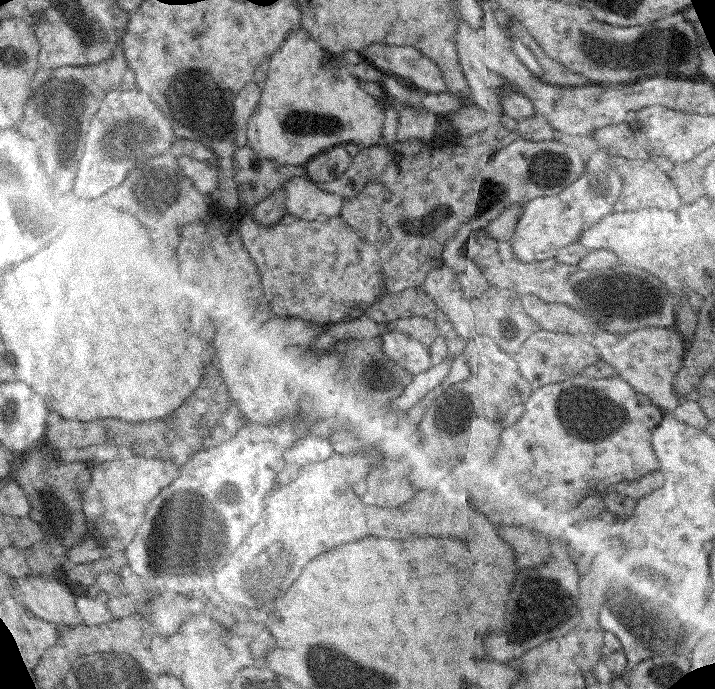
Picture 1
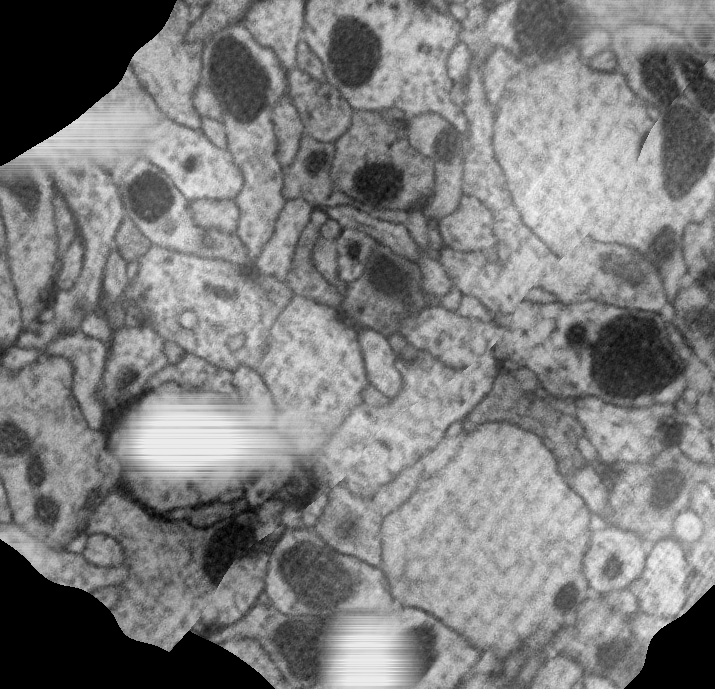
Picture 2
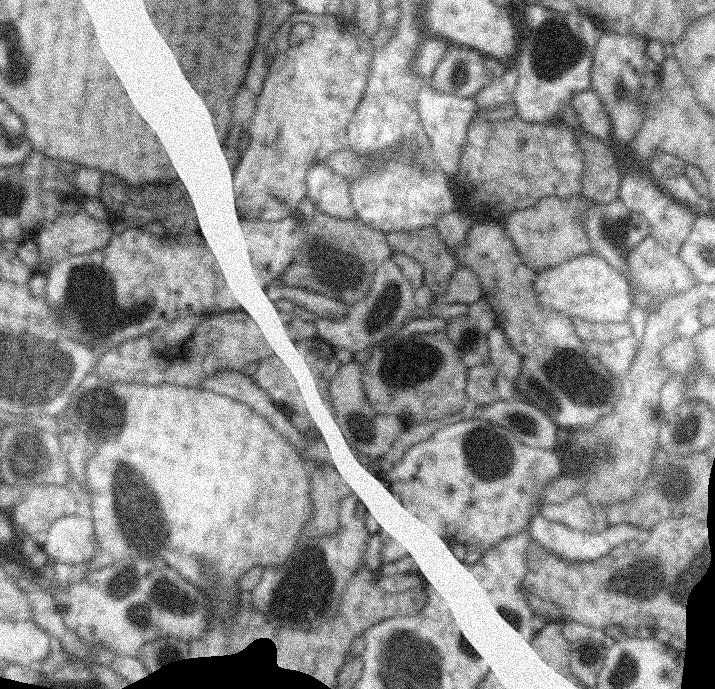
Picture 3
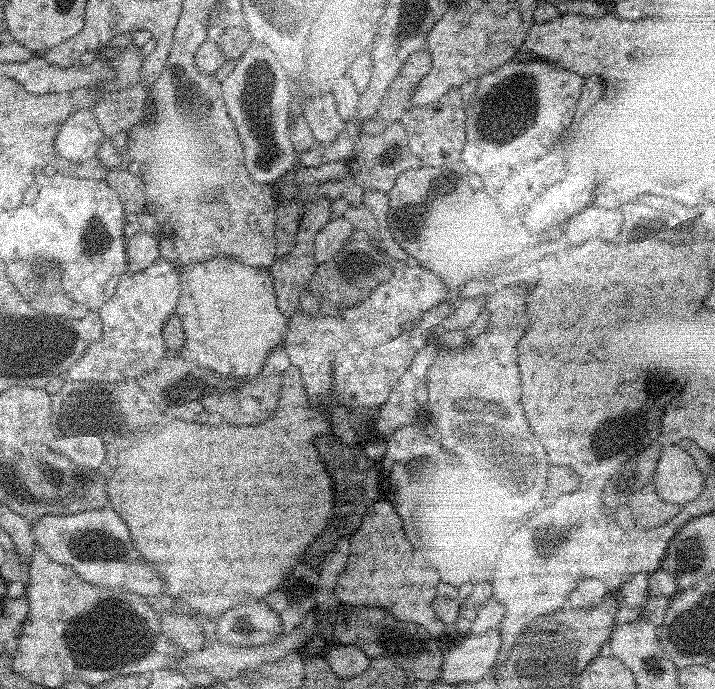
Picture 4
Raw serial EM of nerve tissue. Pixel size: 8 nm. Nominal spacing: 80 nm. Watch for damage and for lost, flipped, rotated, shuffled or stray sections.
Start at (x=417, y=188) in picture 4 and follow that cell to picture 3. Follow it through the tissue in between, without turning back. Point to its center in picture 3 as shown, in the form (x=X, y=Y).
(x=419, y=380)

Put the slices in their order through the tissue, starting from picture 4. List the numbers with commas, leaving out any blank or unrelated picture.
4, 1, 2, 3

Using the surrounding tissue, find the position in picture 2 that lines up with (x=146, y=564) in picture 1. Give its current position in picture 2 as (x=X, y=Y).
(x=677, y=377)

